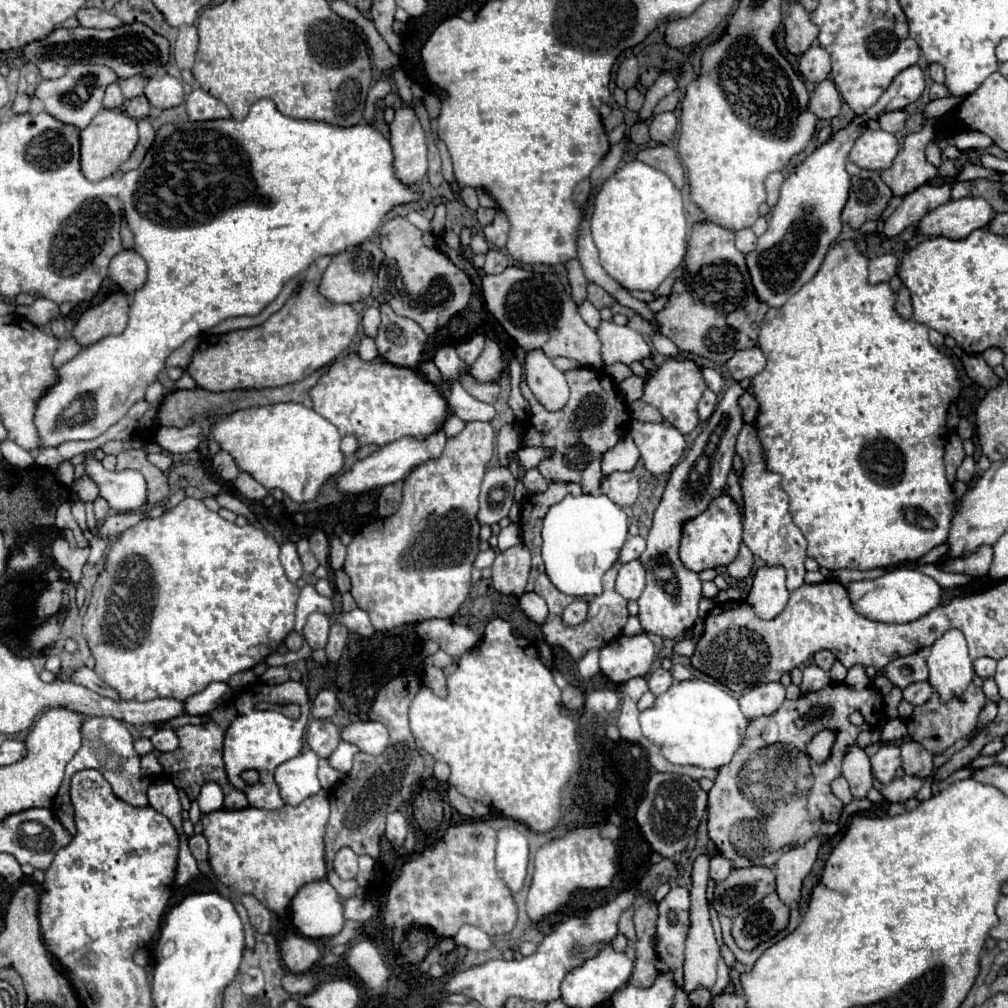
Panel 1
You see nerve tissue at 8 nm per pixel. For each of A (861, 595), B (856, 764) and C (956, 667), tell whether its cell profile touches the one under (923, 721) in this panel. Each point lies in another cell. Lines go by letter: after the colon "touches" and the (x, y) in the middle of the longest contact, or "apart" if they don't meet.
A: apart
B: apart
C: touches (952, 697)

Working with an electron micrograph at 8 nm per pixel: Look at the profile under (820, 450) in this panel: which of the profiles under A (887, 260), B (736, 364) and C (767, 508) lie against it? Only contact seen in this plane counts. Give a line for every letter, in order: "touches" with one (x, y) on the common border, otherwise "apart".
A: touches (867, 277)
B: touches (765, 359)
C: touches (783, 490)

